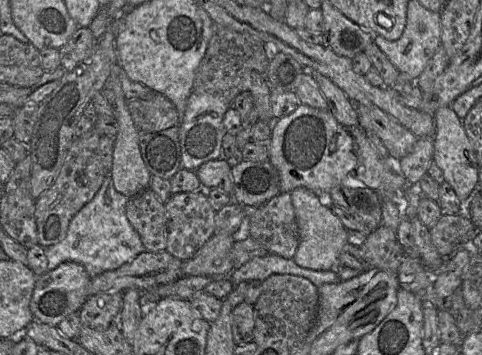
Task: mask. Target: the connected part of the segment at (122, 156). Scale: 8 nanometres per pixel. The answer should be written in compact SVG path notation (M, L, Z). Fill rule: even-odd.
M117 61L113 64L106 82L106 86L112 89L115 95L114 116L119 124L119 131L115 137L113 164L109 176L112 178L115 189L124 196L131 198L148 188L153 176L148 171L141 155L139 136L128 108L128 100L122 90L120 71L124 71L124 69Z

